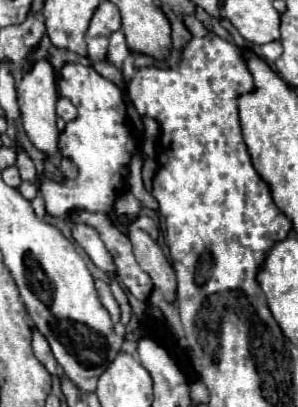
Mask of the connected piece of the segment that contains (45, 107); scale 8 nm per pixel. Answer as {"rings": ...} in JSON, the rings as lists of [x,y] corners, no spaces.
{"rings":[[[37,61],[17,85],[19,109],[21,109],[21,125],[29,141],[47,155],[55,155],[59,151],[59,133],[55,127],[55,103],[57,103],[57,83],[55,71],[47,61]]]}

